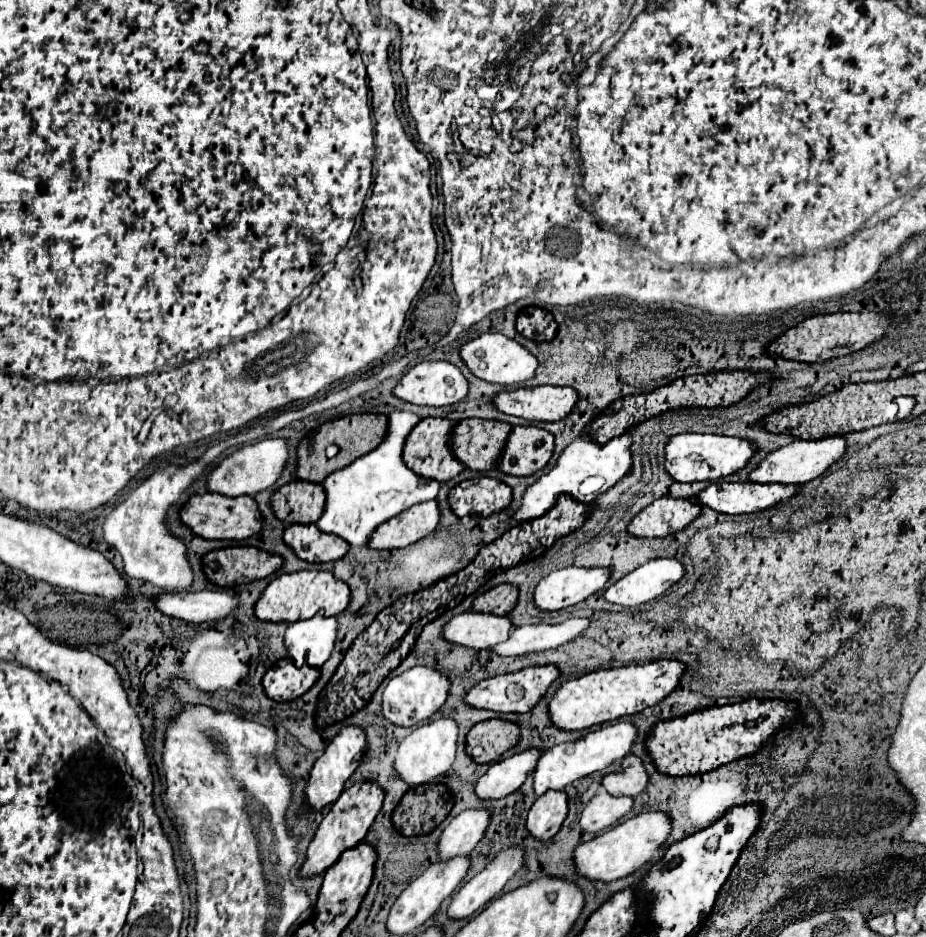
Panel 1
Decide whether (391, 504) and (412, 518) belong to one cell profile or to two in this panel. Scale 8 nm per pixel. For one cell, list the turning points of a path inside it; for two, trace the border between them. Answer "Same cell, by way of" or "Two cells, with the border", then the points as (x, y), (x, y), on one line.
Two cells, with the border (367, 547), (369, 535), (372, 535), (372, 532), (378, 526), (395, 518), (398, 514), (404, 513), (404, 510), (408, 510), (412, 506), (436, 499)

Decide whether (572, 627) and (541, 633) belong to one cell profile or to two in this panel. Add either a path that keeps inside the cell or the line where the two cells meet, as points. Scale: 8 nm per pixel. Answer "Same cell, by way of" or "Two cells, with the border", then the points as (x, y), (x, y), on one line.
Same cell, by way of (557, 633)

